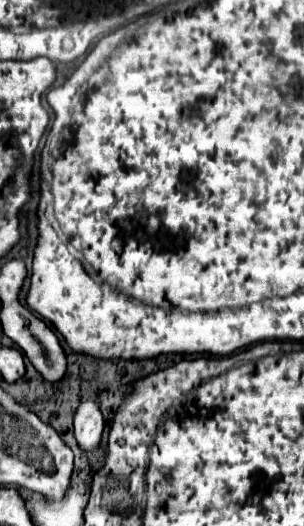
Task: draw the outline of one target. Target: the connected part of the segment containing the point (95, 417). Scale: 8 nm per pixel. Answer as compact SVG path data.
M82 402L74 414L74 434L82 450L96 450L104 430L104 416L96 402Z

